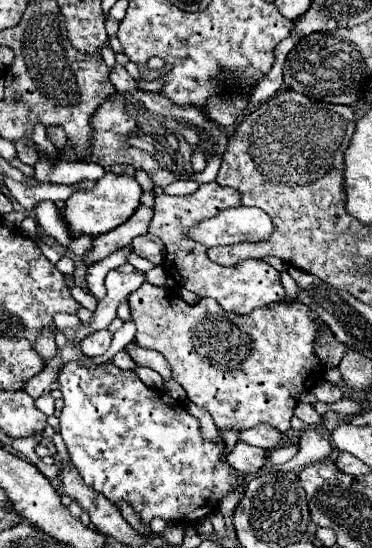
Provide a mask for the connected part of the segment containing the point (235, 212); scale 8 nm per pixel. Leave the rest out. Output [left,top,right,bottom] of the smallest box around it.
[188,208,274,246]

